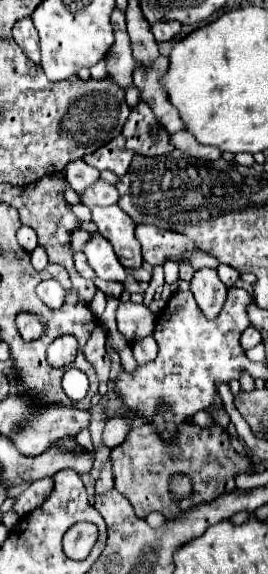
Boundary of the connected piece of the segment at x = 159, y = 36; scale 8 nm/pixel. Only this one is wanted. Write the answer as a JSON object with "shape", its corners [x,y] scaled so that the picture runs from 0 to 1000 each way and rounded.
{"shape":[[[571,38],[563,52],[571,52],[571,63],[586,73],[616,73],[616,70],[646,70],[668,59],[675,42],[660,42],[660,38]]]}

